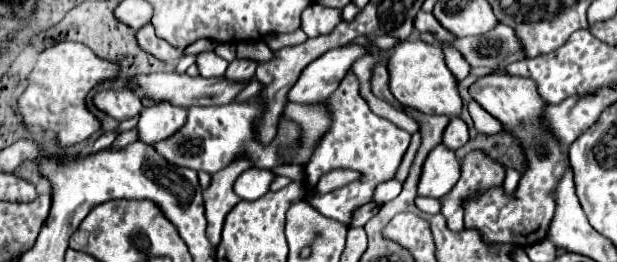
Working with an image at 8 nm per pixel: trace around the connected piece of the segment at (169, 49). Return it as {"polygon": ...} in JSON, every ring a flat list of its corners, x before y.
{"polygon":[[153,24,143,26,143,28,137,32,137,40,139,40,139,46,141,46,143,50,151,52,153,56,157,56,159,60,165,60,165,62,169,62,169,60,179,60,179,58,183,56,183,52,185,52,183,48,175,48,175,46,171,46,167,40,155,36]]}

